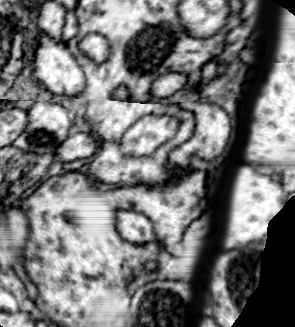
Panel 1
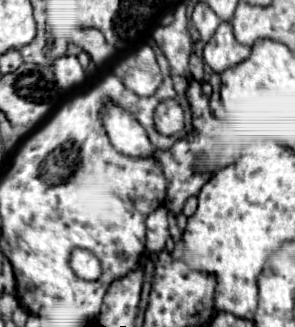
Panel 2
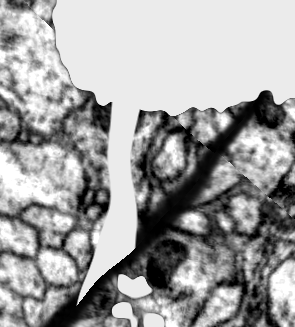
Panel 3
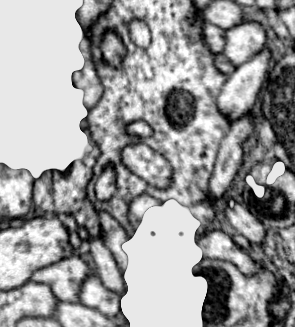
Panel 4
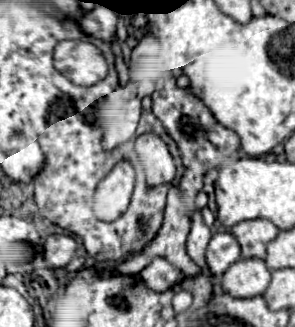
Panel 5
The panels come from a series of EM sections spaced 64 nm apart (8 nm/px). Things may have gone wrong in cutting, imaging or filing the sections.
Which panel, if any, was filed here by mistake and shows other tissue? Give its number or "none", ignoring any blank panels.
none

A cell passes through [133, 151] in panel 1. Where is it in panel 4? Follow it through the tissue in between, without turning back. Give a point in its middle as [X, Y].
[139, 160]

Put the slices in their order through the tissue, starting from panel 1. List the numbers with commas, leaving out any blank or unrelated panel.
1, 5, 3, 4, 2

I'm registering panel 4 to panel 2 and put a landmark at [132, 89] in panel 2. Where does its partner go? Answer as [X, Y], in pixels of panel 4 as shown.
[141, 196]

